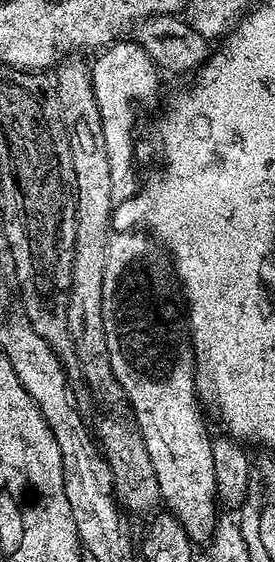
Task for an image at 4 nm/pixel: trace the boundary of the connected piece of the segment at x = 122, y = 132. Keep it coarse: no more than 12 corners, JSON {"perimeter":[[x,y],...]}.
{"perimeter":[[130,38],[91,76],[112,186],[129,198],[134,100],[157,94],[160,69]]}

